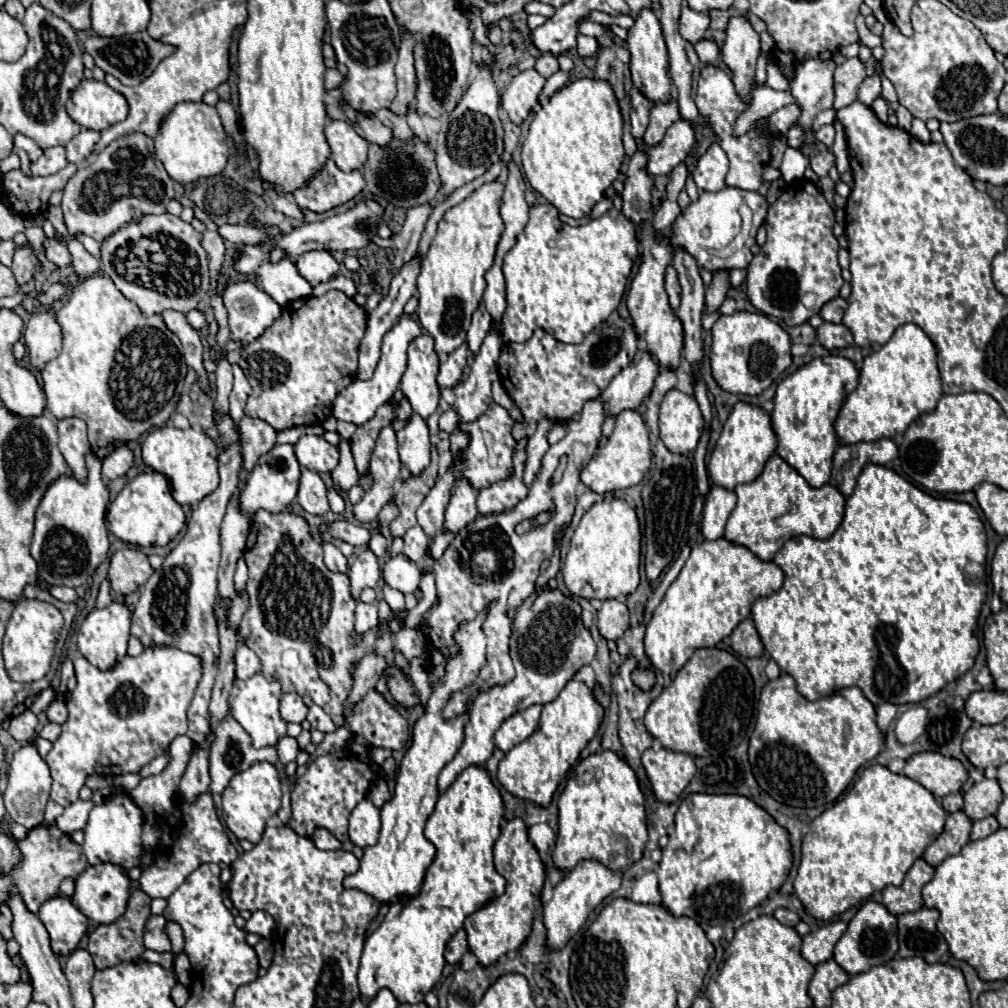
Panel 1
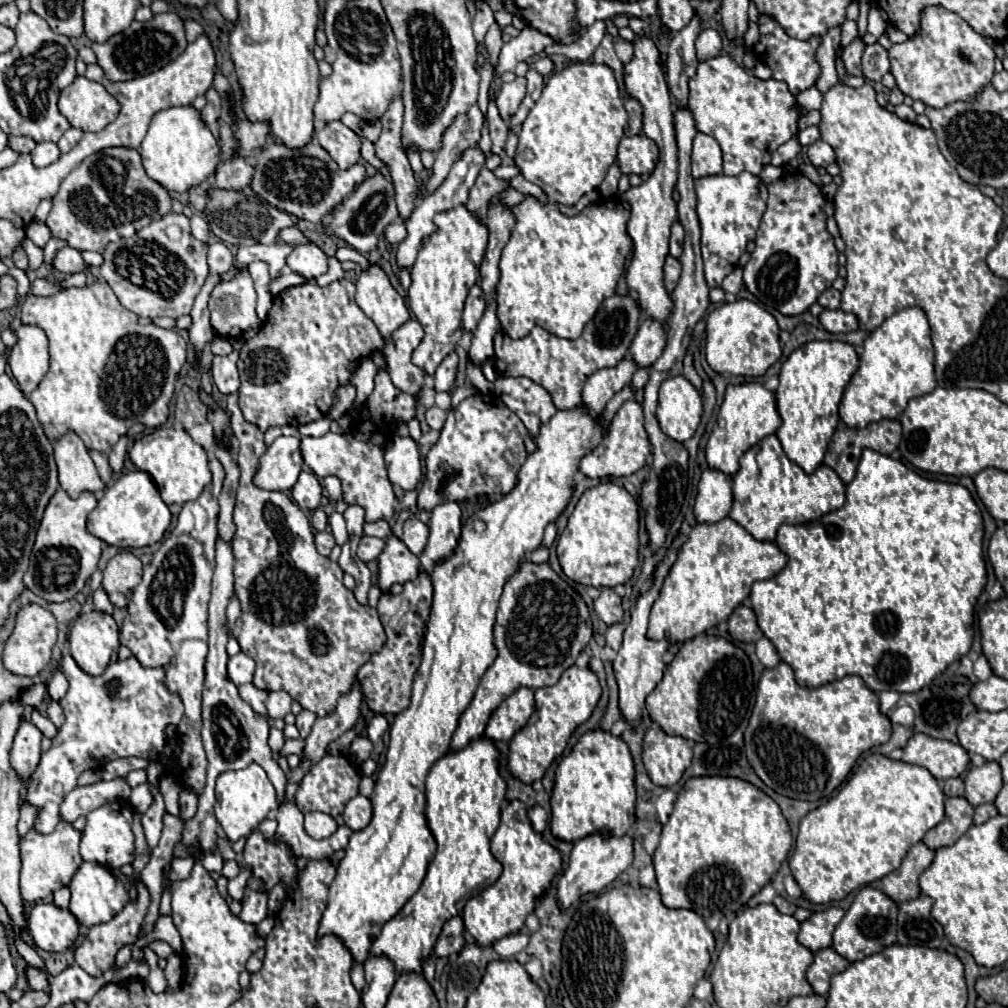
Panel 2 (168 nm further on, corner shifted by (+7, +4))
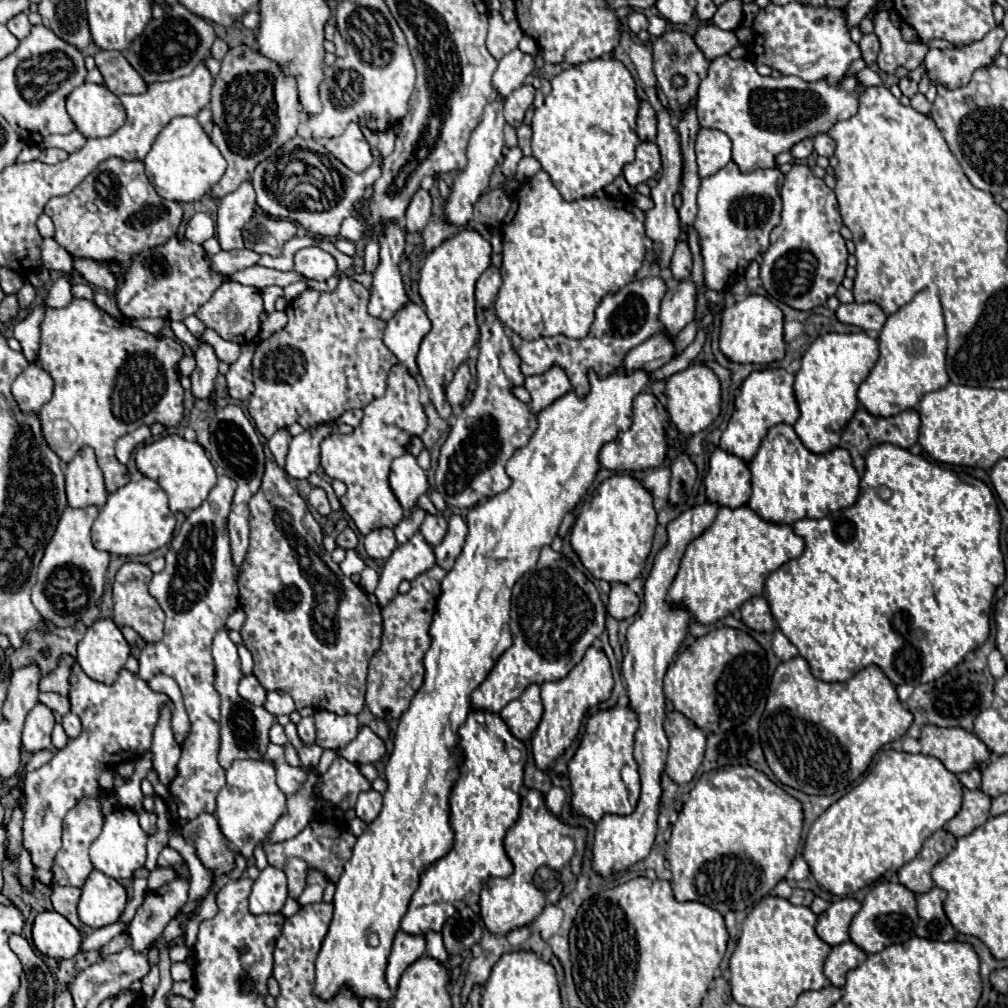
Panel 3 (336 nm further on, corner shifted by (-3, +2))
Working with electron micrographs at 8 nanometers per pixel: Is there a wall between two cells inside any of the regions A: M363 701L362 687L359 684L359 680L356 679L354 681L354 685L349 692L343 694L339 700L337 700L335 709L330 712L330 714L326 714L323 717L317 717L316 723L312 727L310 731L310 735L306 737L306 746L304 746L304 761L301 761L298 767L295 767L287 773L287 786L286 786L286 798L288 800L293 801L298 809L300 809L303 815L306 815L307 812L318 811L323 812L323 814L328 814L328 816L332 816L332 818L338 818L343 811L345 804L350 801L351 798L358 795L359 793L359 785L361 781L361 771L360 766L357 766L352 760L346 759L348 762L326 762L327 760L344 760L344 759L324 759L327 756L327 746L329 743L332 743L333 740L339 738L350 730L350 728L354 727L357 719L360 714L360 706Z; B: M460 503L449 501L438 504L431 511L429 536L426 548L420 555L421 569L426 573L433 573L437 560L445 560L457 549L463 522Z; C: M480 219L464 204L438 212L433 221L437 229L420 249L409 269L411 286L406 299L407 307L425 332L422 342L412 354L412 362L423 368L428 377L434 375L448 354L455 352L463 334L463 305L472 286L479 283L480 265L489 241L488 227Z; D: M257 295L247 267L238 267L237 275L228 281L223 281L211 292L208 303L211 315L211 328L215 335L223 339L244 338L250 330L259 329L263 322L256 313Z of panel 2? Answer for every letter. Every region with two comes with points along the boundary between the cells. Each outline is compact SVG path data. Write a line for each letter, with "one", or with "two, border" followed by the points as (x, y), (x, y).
A: two, border (324, 759), (316, 761), (301, 777), (294, 790), (293, 800)
B: one
C: one
D: one

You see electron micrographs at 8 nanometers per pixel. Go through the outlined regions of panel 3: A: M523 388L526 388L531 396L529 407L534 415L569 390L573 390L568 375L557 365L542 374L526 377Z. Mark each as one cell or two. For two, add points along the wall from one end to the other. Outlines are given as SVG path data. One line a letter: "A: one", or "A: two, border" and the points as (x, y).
A: one

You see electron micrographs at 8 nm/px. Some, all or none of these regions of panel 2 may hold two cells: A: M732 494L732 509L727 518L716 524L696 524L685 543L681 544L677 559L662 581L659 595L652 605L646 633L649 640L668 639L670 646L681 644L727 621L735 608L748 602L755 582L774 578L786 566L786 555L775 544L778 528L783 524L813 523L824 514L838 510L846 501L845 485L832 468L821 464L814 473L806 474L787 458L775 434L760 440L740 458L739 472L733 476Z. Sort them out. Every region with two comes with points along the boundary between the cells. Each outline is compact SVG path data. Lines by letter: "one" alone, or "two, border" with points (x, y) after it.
A: two, border (727, 518), (733, 519), (760, 541), (774, 541)

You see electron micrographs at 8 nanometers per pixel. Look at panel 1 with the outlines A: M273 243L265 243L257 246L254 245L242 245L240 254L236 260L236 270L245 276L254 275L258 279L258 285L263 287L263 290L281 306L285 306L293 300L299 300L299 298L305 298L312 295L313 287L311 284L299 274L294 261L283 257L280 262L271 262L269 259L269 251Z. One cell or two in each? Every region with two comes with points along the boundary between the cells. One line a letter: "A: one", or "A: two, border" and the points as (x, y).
A: one

